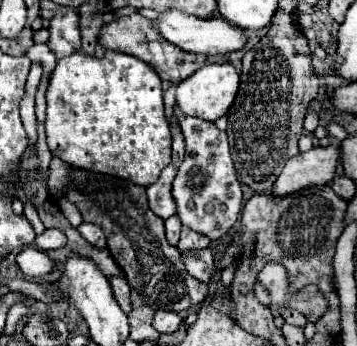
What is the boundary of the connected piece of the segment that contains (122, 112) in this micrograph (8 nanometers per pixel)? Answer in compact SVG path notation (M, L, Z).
M77 51L57 61L47 87L47 145L51 153L73 169L87 169L103 175L115 175L149 187L157 181L171 159L171 127L165 119L163 83L159 75L133 55L107 51L103 59Z

